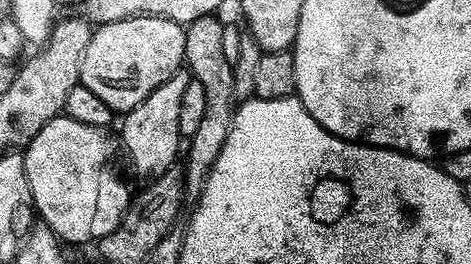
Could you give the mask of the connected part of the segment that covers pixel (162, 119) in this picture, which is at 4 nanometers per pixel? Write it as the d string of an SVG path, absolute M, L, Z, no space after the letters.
M180 68L177 72L173 72L173 76L169 76L169 80L165 80L165 84L157 84L157 88L153 88L153 92L149 92L149 96L145 96L145 100L141 100L141 104L137 104L133 109L126 111L122 115L123 118L123 142L121 138L121 146L127 149L127 158L131 161L131 166L135 169L135 174L142 180L154 180L168 168L176 165L178 156L181 154L181 135L177 128L177 119L181 112L181 99L185 93L185 88L189 88L189 84L193 81L190 70Z

